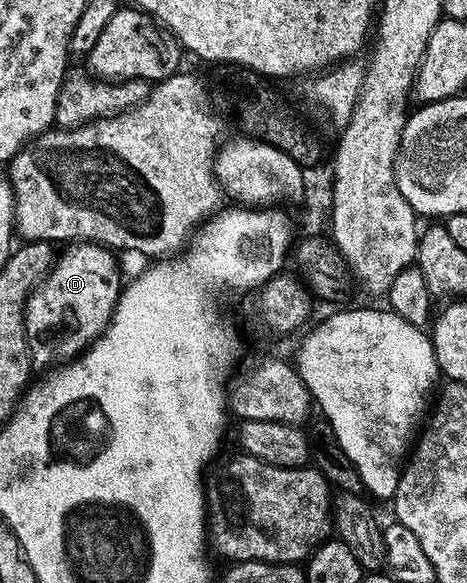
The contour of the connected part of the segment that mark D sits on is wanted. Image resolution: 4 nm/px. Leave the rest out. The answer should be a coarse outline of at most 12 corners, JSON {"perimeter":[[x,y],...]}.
{"perimeter":[[75,241],[22,304],[30,360],[80,358],[121,290],[116,256]]}

